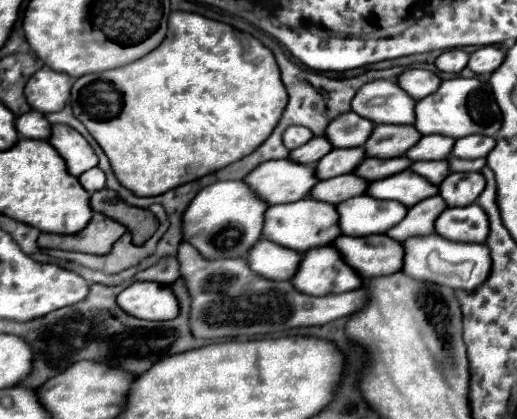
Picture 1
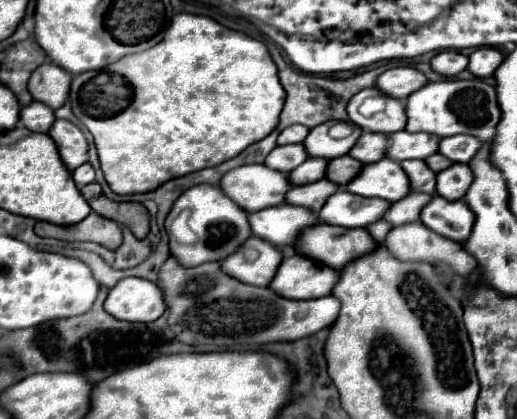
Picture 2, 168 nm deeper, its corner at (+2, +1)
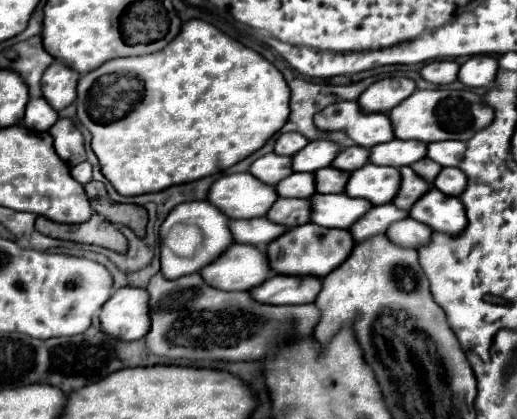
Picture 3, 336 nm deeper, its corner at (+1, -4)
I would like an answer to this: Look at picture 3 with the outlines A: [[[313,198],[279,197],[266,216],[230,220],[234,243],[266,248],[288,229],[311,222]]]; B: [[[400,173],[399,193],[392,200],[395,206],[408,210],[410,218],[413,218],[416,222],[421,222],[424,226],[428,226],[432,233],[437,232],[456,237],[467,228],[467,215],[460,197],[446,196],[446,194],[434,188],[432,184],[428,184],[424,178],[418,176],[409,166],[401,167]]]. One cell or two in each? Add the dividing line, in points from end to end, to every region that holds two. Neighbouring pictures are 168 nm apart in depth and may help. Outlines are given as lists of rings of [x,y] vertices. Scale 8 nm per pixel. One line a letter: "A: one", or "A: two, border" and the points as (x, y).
A: two, border (265, 217), (284, 224), (288, 228)
B: two, border (433, 186), (420, 198), (408, 211)

